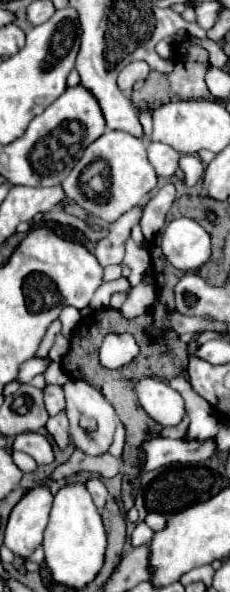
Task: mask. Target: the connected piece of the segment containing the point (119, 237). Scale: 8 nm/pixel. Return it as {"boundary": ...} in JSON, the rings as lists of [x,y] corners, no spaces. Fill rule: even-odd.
{"boundary":[[[137,205],[133,211],[127,211],[121,219],[117,219],[107,235],[95,243],[95,257],[97,261],[107,267],[115,263],[123,263],[125,257],[125,241],[131,233],[131,227],[141,219],[141,205]]]}

